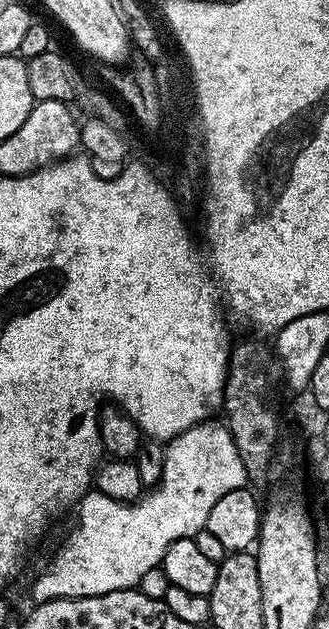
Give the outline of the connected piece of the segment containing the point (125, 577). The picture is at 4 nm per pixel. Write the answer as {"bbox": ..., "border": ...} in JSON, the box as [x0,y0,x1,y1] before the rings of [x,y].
{"bbox":[34,421,247,603],"border":[[[206,421],[168,440],[161,480],[148,493],[142,494],[136,503],[120,503],[96,489],[82,495],[75,507],[77,528],[70,533],[61,552],[50,561],[49,568],[34,581],[34,600],[46,603],[52,599],[78,599],[136,588],[143,573],[161,566],[171,544],[205,529],[207,513],[211,513],[215,501],[219,501],[223,493],[231,493],[231,489],[239,489],[247,483],[245,466],[239,457],[239,449],[235,449],[232,433],[228,426],[216,427],[215,424]]]}

